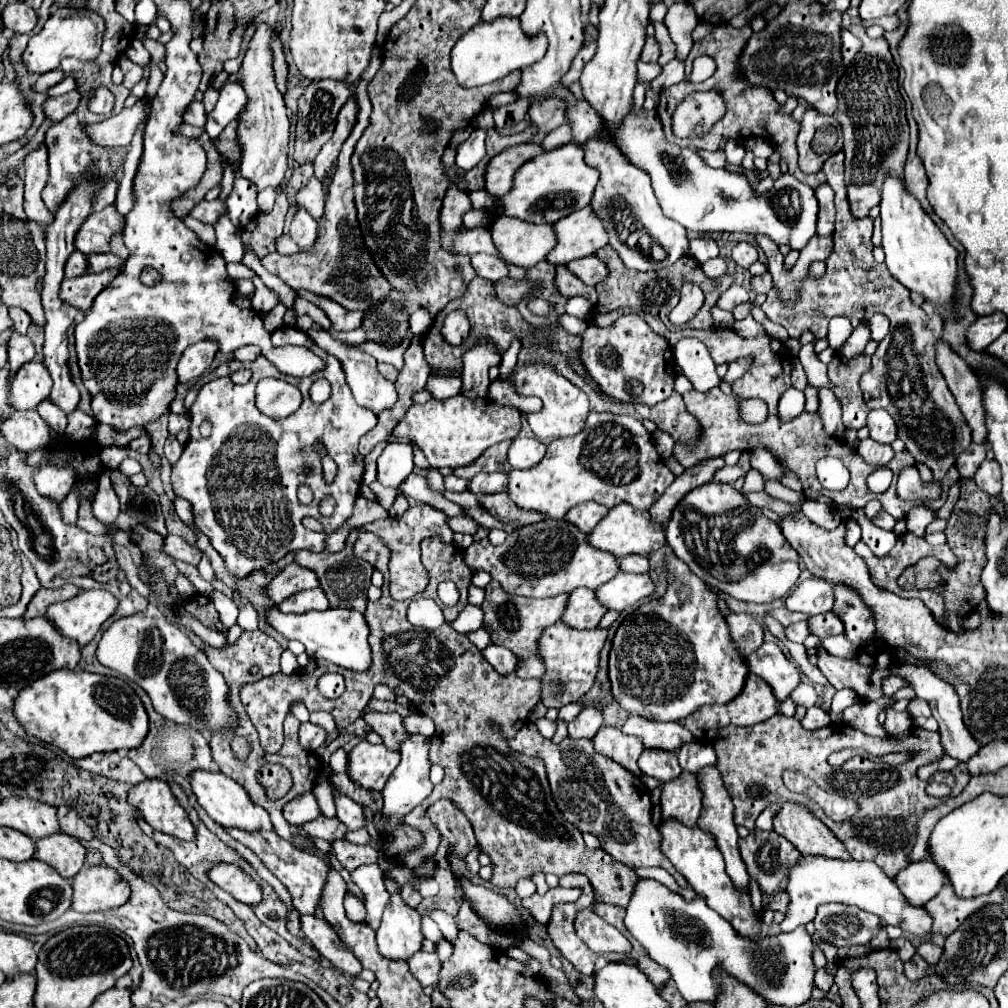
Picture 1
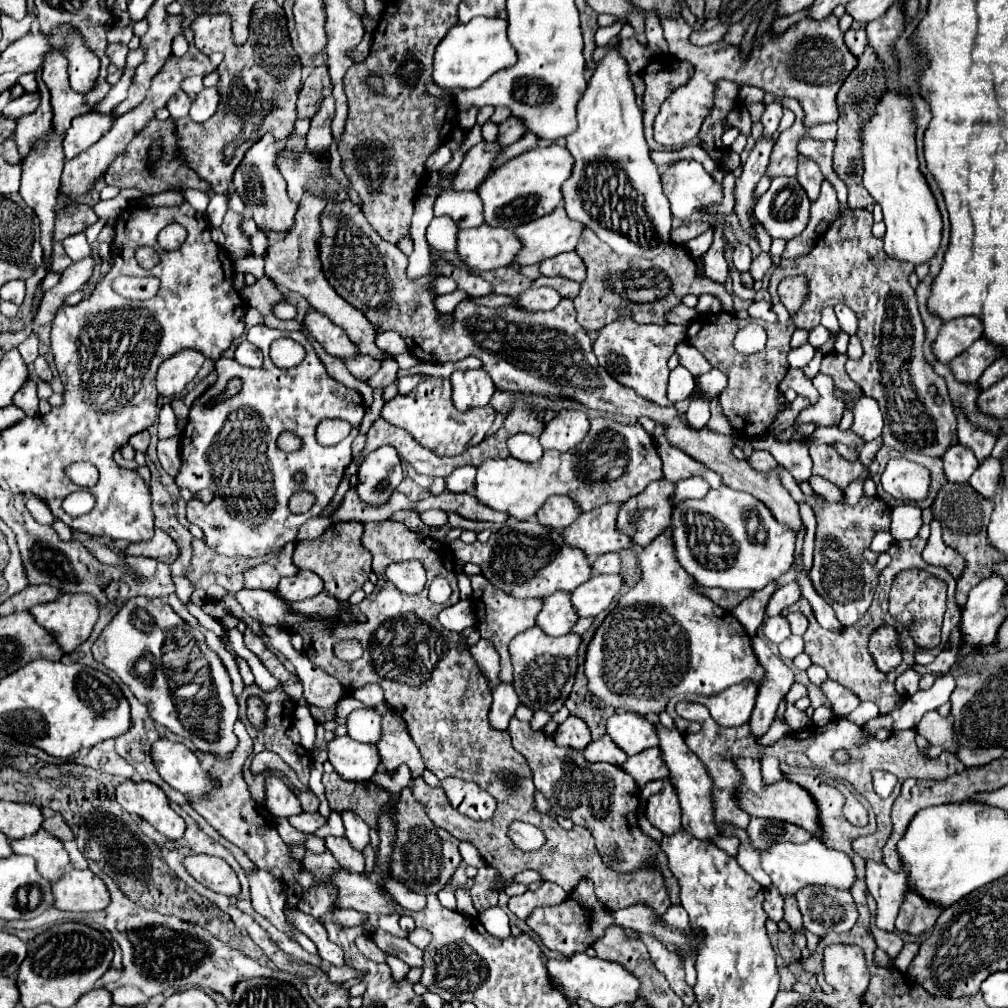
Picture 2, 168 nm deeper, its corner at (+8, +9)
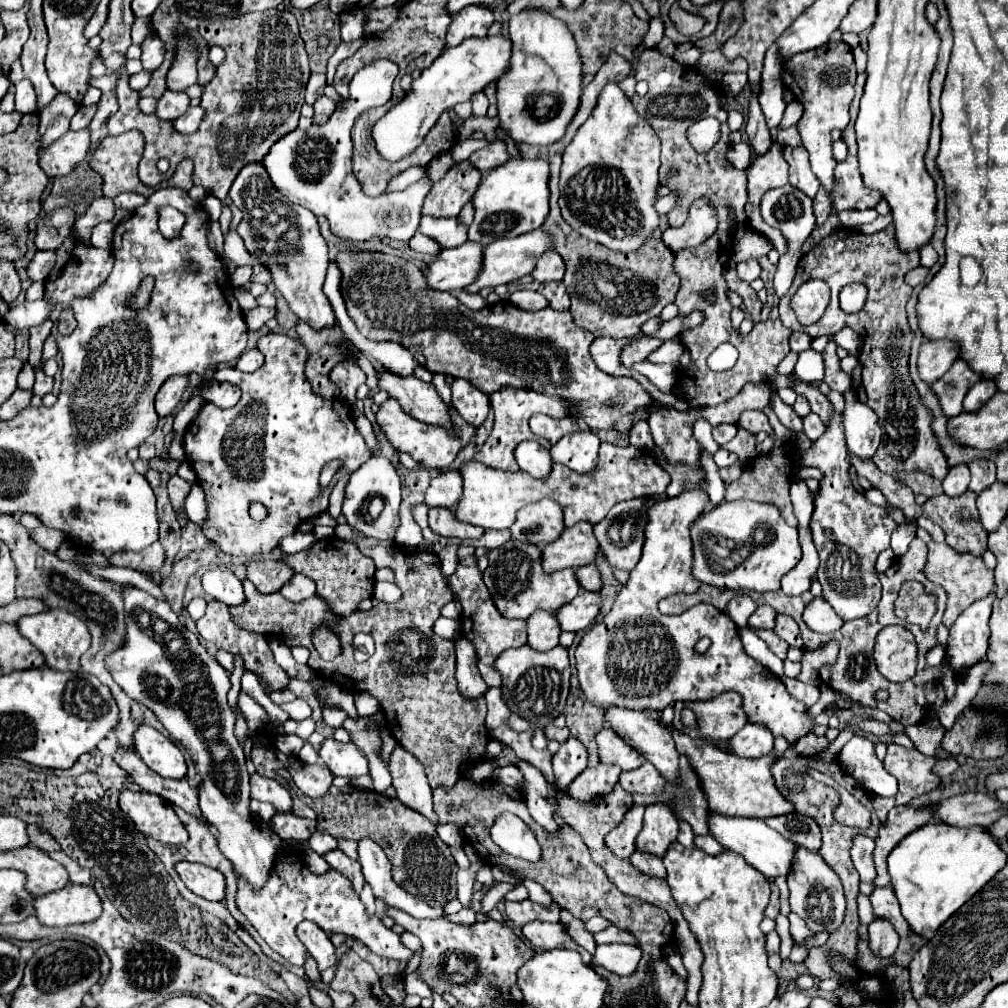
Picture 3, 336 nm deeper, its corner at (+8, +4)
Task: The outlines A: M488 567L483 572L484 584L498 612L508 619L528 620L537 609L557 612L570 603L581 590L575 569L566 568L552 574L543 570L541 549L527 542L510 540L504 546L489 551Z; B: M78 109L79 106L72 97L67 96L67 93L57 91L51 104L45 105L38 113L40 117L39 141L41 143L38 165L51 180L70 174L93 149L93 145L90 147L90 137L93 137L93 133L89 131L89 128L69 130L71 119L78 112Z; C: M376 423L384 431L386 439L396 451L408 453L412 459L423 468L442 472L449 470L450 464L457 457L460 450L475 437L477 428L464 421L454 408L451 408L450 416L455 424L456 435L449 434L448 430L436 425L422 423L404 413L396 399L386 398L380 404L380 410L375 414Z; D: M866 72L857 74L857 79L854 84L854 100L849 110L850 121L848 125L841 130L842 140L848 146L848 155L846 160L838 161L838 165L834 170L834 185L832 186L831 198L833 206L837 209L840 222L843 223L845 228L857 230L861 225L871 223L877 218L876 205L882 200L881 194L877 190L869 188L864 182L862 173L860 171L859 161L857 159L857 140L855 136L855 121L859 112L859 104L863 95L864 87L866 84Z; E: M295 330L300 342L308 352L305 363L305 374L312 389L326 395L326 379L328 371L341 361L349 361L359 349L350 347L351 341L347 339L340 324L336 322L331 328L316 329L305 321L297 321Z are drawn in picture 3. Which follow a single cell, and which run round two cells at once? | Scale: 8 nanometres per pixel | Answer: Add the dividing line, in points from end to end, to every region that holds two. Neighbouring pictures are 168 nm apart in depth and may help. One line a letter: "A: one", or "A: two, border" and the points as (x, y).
A: one
B: two, border (69, 132), (66, 132), (39, 152)
C: one
D: two, border (874, 208), (845, 209), (838, 213)
E: one

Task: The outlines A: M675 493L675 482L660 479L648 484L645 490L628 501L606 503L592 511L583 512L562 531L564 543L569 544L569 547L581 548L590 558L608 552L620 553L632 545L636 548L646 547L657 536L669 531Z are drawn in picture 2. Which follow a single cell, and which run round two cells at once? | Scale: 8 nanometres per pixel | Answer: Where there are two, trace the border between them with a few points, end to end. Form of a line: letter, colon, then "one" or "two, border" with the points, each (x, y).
A: two, border (625, 502), (616, 513), (616, 528), (626, 534), (633, 544)

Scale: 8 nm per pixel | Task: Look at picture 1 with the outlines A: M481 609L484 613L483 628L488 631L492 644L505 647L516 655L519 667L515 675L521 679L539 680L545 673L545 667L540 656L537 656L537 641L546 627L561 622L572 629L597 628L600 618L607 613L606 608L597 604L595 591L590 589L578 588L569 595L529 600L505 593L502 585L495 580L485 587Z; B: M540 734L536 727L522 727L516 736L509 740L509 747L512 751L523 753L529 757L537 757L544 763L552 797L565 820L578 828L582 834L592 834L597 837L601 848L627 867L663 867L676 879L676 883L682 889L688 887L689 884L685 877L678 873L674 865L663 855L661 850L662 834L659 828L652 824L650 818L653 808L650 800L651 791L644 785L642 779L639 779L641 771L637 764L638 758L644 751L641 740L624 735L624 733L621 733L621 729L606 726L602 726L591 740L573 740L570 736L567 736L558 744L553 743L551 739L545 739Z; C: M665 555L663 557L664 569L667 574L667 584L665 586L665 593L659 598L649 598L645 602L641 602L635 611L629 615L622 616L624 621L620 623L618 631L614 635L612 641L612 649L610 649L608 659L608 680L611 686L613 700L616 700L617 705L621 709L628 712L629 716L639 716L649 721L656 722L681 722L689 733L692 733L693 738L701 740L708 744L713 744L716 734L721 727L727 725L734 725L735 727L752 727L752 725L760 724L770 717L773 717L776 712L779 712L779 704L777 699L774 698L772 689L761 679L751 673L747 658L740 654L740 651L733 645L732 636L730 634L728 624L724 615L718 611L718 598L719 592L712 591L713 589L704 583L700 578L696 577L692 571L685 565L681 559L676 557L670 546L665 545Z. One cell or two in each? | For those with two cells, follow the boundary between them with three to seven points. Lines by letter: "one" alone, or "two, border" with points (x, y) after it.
A: two, border (568, 595), (563, 610), (560, 613), (559, 621)
B: two, border (591, 740), (592, 747), (597, 752), (620, 764), (638, 777)
C: two, border (750, 672), (743, 688), (734, 698), (725, 704), (710, 703), (698, 706), (681, 722)

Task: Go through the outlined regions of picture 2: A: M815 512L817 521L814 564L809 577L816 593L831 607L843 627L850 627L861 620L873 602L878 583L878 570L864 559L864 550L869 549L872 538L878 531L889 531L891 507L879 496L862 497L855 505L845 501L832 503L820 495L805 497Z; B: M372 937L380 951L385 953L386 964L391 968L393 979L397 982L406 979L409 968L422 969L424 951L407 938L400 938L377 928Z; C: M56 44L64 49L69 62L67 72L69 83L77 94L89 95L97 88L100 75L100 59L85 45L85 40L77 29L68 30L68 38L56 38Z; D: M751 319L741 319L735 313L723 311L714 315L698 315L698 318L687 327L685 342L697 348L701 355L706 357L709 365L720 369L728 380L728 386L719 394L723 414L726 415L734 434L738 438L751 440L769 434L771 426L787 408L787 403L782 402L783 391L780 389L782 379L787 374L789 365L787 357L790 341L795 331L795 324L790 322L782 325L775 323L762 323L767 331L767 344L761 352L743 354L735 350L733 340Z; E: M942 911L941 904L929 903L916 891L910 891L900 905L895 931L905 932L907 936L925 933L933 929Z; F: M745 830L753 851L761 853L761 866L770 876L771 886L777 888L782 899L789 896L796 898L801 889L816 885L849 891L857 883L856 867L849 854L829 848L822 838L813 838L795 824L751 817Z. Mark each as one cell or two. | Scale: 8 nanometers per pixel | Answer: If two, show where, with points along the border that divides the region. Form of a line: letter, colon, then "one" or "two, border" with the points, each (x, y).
A: one
B: two, border (385, 953), (388, 952), (395, 955), (409, 967)
C: one
D: one
E: one
F: two, border (812, 837), (799, 843), (782, 841), (779, 844), (773, 844), (761, 853)

